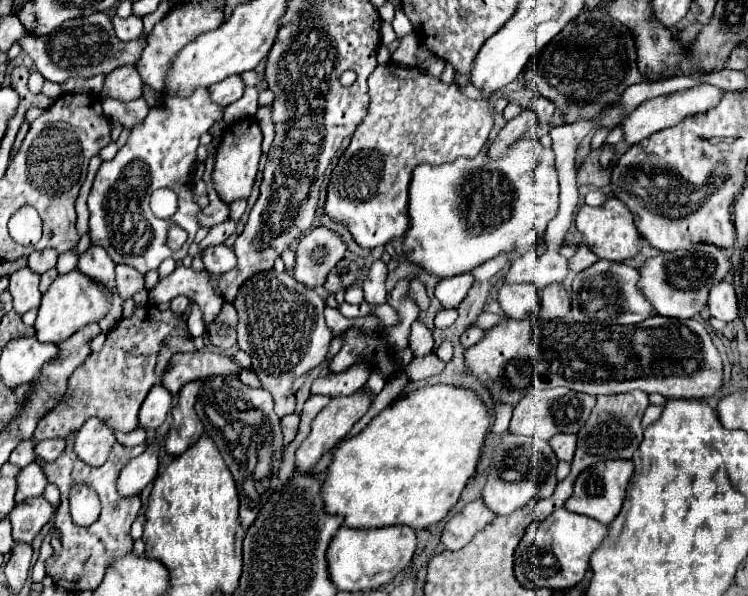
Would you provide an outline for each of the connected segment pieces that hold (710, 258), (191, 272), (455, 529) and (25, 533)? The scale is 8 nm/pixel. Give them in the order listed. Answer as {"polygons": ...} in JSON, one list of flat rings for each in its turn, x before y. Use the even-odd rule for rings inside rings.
{"polygons":[[[700,244,690,250,676,250,676,252,662,252,656,258,650,258,642,268,640,288,652,300,656,314,672,316,672,318,692,318,694,314,702,312,708,304,708,292,714,284,722,282,726,274,732,270,730,256,724,248,714,244]],[[178,266,170,276,162,278,150,292,150,298,160,302,170,302,176,296,188,296,192,302,202,304,208,300,208,306,200,306,204,314,204,322,214,320,216,312,220,312,220,304,224,302,212,288,210,276,206,272,198,272,194,268]],[[482,500,470,502,460,514,456,514,442,532,442,544,448,550,462,550,488,522,494,520,494,512,486,508]],[[42,496,26,500,26,504,16,504,16,508,10,512,14,540,30,544,42,530,42,526,50,522,52,514,52,504]]]}

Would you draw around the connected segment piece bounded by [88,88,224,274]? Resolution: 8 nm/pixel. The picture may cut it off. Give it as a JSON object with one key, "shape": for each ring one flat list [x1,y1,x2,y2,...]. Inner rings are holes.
{"shape":[[196,88,184,98,164,94,160,106,150,108,146,120,132,130,128,142,112,160,102,162,94,178,88,196,92,244,104,246,116,264,128,264,142,274,156,270,166,258,174,258,176,262,182,260,188,254,188,246,194,242,196,230,200,228,198,214,202,212,202,208,194,202,192,192,196,148,200,144,200,136,210,132,214,122,222,120,222,116,224,108,212,102,208,88],[156,188,170,188,178,194,178,210,172,218,168,218,168,222,156,218,148,206,150,194],[168,226,180,226,188,232,188,240,178,252,172,252,166,246]]}

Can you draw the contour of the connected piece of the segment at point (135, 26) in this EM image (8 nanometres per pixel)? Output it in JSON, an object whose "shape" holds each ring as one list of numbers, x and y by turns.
{"shape":[[134,14,128,16,128,18,114,16,114,18,112,18,112,24,114,24,114,30,116,30,116,36,118,36,122,42,138,40,138,38,144,34,142,18,138,18,138,16,134,16]]}

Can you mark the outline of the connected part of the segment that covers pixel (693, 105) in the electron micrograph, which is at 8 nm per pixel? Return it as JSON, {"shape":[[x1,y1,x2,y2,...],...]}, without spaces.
{"shape":[[702,84,702,86,694,86,694,88,686,88,680,92,672,92,666,96,658,96,658,98,650,98,646,102,642,102,630,116,626,116,620,124,622,132,624,132,624,142,628,146,638,144,640,140,648,138,654,132,660,132,676,122,680,122,680,118,690,116,690,114,700,114,706,112,708,108,712,108,712,104,716,104,722,96,722,90,718,86,710,86,710,84]]}

